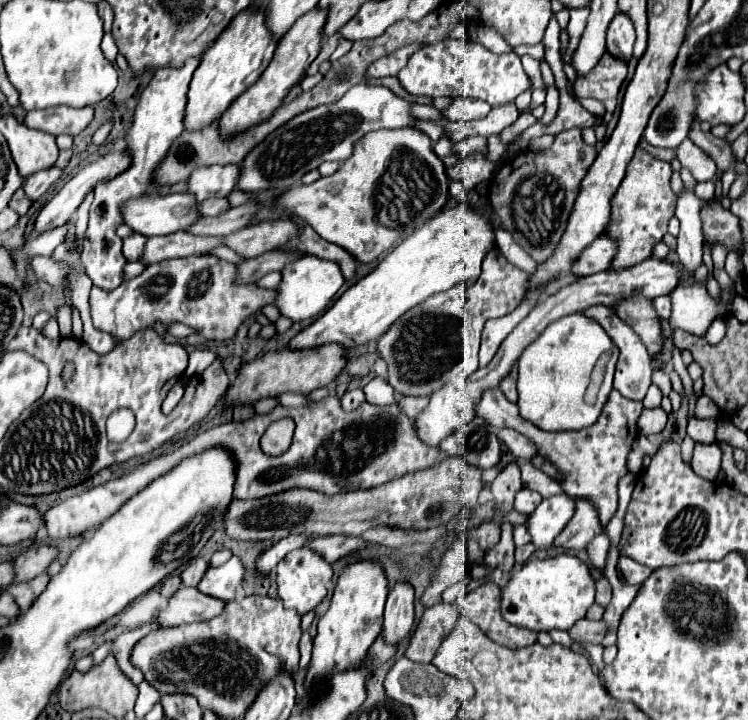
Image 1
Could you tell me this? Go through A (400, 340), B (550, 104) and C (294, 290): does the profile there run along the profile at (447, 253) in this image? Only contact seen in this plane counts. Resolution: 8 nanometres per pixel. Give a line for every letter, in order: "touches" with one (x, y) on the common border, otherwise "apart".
A: touches (440, 292)
B: apart
C: touches (322, 313)

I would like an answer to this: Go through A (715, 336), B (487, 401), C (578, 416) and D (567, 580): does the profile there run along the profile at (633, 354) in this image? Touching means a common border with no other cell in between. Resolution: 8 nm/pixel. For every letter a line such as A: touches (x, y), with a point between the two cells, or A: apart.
A: apart
B: touches (625, 396)
C: touches (610, 340)
D: apart

